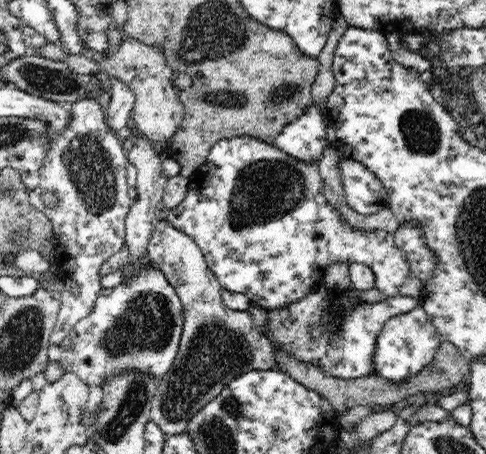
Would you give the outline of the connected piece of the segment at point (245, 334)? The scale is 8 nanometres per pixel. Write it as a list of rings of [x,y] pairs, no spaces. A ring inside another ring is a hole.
[[[160,220],[146,249],[148,260],[175,286],[185,312],[178,355],[172,368],[156,382],[150,421],[167,436],[183,434],[196,412],[222,392],[224,385],[234,377],[251,370],[278,368],[277,350],[266,334],[254,325],[250,313],[234,311],[223,305],[220,285],[208,270],[205,256],[194,239],[174,228],[168,220]]]

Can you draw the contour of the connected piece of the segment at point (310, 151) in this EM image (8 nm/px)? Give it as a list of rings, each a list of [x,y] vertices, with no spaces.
[[[313,103],[302,116],[287,124],[272,143],[295,160],[317,164],[329,146],[328,133],[324,111]]]

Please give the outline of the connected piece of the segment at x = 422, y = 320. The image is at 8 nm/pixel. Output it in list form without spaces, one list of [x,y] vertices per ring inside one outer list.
[[[420,306],[411,312],[394,316],[384,324],[379,332],[378,340],[376,340],[374,358],[371,360],[373,362],[373,375],[381,376],[383,380],[391,384],[406,382],[410,376],[417,376],[418,372],[429,366],[441,344],[442,339],[438,329],[432,324],[430,316]]]

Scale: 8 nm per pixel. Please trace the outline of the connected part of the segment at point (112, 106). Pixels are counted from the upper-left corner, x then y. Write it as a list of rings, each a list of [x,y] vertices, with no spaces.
[[[116,78],[111,79],[111,84],[110,102],[104,111],[108,126],[117,132],[126,126],[130,112],[135,105],[135,94],[126,83]]]

